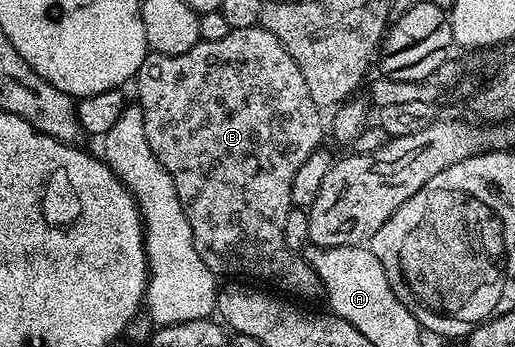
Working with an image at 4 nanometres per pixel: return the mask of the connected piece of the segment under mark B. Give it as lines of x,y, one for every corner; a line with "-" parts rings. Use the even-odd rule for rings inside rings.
261,26
232,28
228,34
224,34
224,38
216,42
199,40
196,46
192,46
192,50
184,50
184,54
169,56
159,52
150,52
140,66
136,77
137,84
139,100
137,103
144,114
144,134
148,134
148,146
152,146
152,154
156,154
160,166
164,166
168,174
172,174
176,194
180,198
180,206
184,206
188,226
192,226
196,254
200,254
202,261
219,277
230,276
226,278
241,278
246,282
261,282
263,285
271,284
271,286
266,286
287,297
297,298
299,301
310,300
313,296
321,297
323,295
322,283
316,270
284,242
284,222
292,207
290,195
292,194
292,182
296,178
296,170
300,170
300,166
308,162
313,152
319,151
321,144
318,143
322,140
323,113
316,106
316,102
312,102
312,94
308,94
308,82
304,82
304,74
300,74
300,66
296,66
292,54
284,50
280,38
276,38
276,34
264,30

